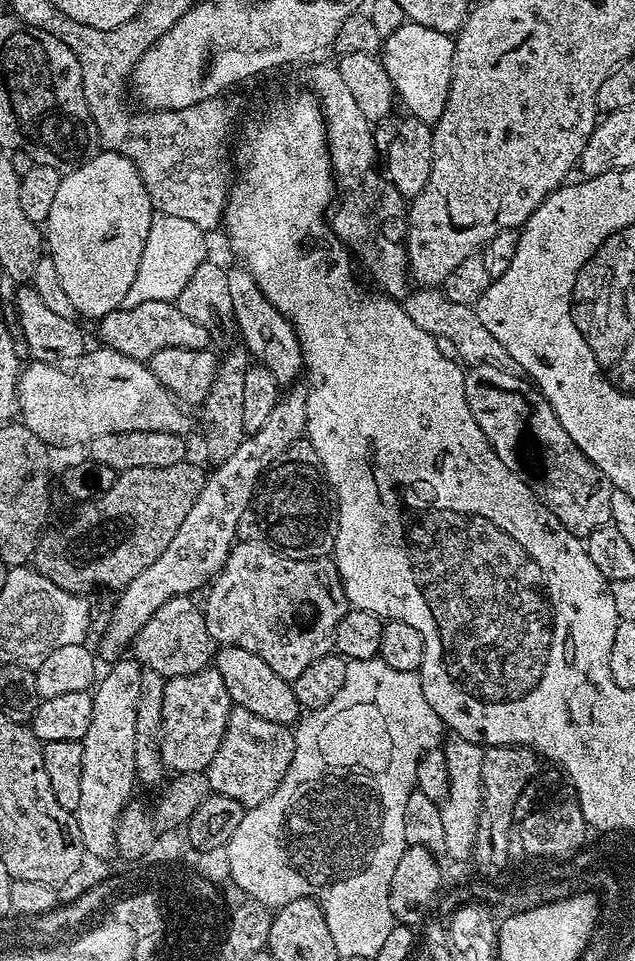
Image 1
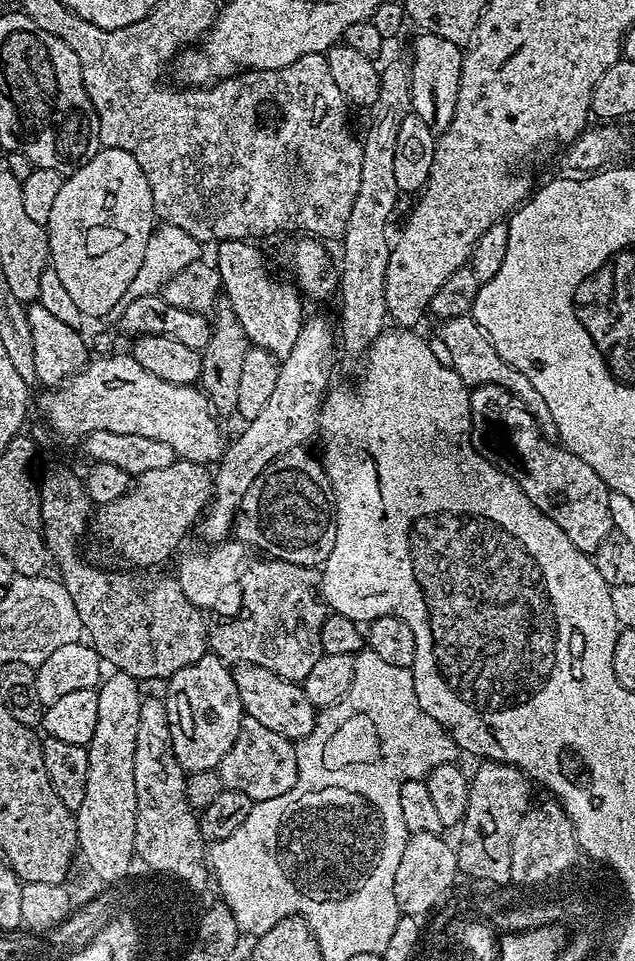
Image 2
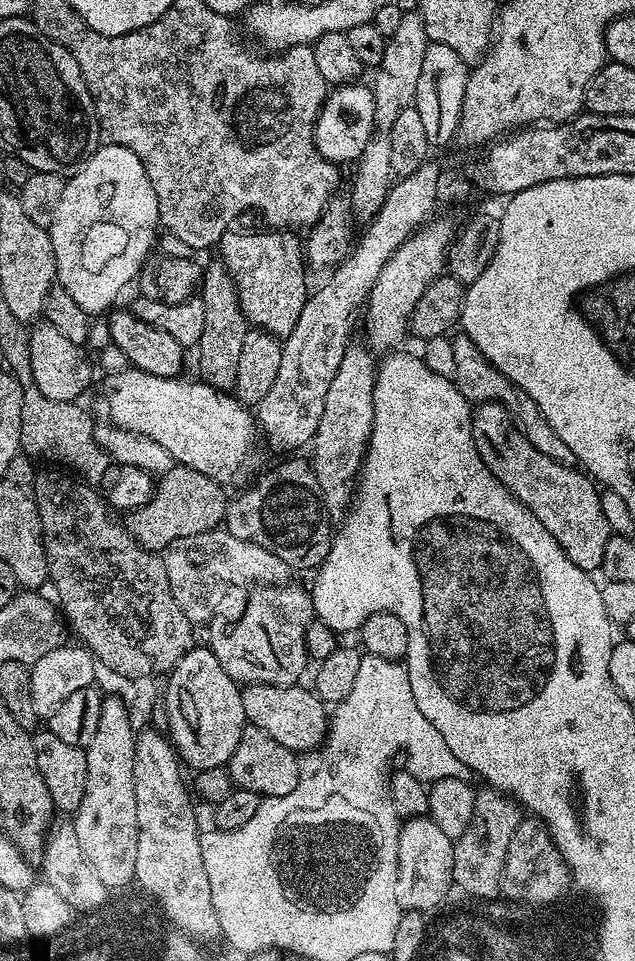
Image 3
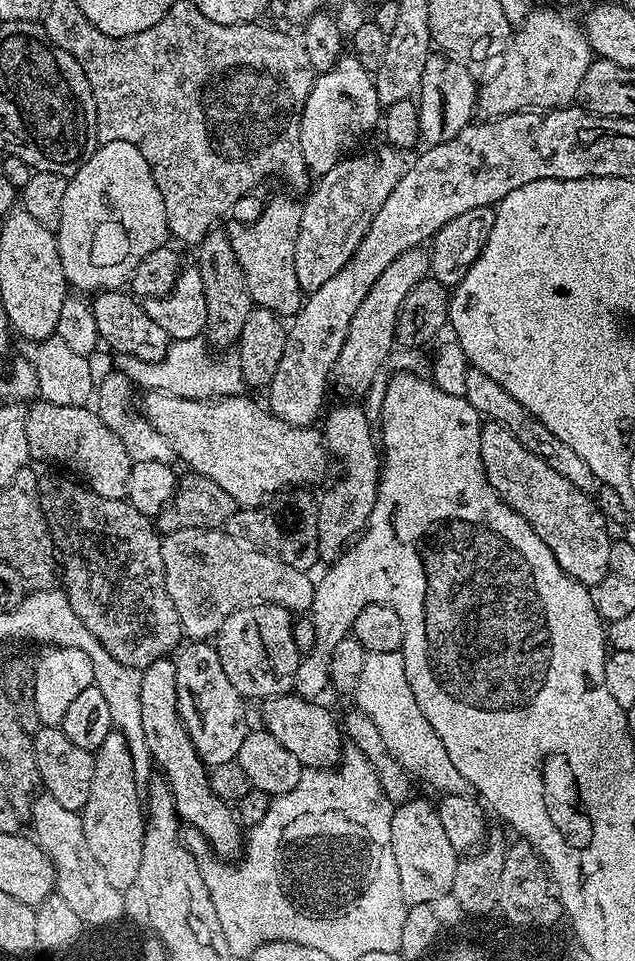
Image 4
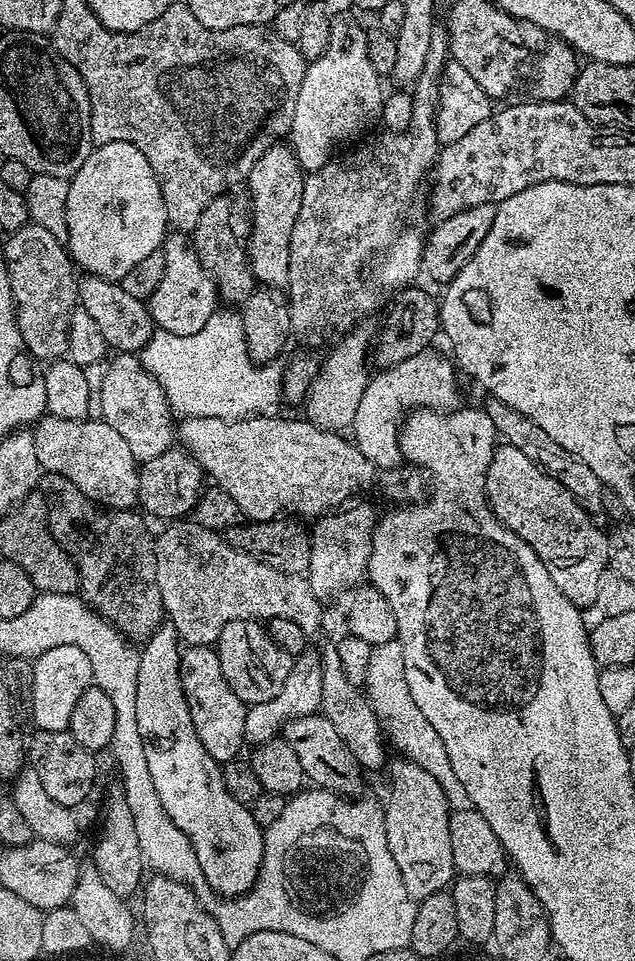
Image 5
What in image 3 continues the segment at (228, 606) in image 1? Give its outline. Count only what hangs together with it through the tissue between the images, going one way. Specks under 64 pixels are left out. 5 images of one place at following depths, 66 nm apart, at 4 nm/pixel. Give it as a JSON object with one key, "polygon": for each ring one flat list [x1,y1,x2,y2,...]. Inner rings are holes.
{"polygon":[[292,583,253,587,240,621,225,636,210,641,212,652,222,662,222,670,237,684,292,686,310,664,305,632,314,619,312,597,307,587,299,588]]}

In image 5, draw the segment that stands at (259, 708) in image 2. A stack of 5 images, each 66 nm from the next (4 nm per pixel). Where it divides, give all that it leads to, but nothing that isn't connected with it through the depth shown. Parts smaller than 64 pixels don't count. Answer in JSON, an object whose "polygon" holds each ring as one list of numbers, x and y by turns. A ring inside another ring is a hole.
{"polygon":[[323,714,289,720,282,729,282,738,294,750,305,777,315,787,335,792,336,795,345,798,356,798,361,795,360,775,362,775,362,769,353,760,346,743,342,742,341,735,334,730]]}

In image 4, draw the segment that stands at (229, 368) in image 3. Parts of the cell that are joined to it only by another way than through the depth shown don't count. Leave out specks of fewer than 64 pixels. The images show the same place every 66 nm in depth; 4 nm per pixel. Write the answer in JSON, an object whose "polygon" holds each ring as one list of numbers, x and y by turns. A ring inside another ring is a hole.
{"polygon":[[220,231,206,233,195,249,194,264,200,269,202,286,206,290,206,326,203,335,213,349,231,349,240,343,242,326,246,326,246,318,250,318,254,305,250,298,250,286,246,286,246,274,242,274,242,266,238,266,238,258,234,258,234,248,228,241,228,232]]}

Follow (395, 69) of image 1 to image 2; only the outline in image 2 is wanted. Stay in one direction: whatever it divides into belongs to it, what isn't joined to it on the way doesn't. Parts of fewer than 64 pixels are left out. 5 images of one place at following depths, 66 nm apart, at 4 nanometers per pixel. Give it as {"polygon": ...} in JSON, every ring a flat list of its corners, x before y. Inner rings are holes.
{"polygon":[[420,32,412,44,412,112,430,126,437,134,445,132,454,118,454,110,458,102,458,82,464,61,461,45,450,42,446,38,438,38,438,34]]}

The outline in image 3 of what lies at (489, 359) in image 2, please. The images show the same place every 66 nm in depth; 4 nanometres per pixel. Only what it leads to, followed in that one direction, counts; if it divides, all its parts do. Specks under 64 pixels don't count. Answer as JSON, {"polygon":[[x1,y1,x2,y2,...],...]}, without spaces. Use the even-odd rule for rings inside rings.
{"polygon":[[458,334,452,340,452,372,451,375,454,377,457,390,473,405,489,402,501,404,511,414,519,432,532,443,536,450,562,464,571,465,573,463,574,457,570,446,566,446,566,442,562,442,562,438,558,438,558,434,554,434,554,426,550,426,546,422,546,418,534,402,534,398,526,390,519,388,506,374,498,371,485,358,482,350,478,350,475,342,465,334]]}

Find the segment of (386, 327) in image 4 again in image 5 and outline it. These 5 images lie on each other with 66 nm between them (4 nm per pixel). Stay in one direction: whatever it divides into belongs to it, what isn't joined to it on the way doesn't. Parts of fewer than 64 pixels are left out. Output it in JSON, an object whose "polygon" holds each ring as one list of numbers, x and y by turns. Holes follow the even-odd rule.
{"polygon":[[368,322,357,323,356,327,345,331,344,338,336,349,319,365,316,378,308,391,308,397,302,405,303,415,314,426,323,432,343,433,343,428,351,429,356,423,358,406,362,402,362,394,366,394,366,386,370,379,370,345,374,340,374,328]]}

